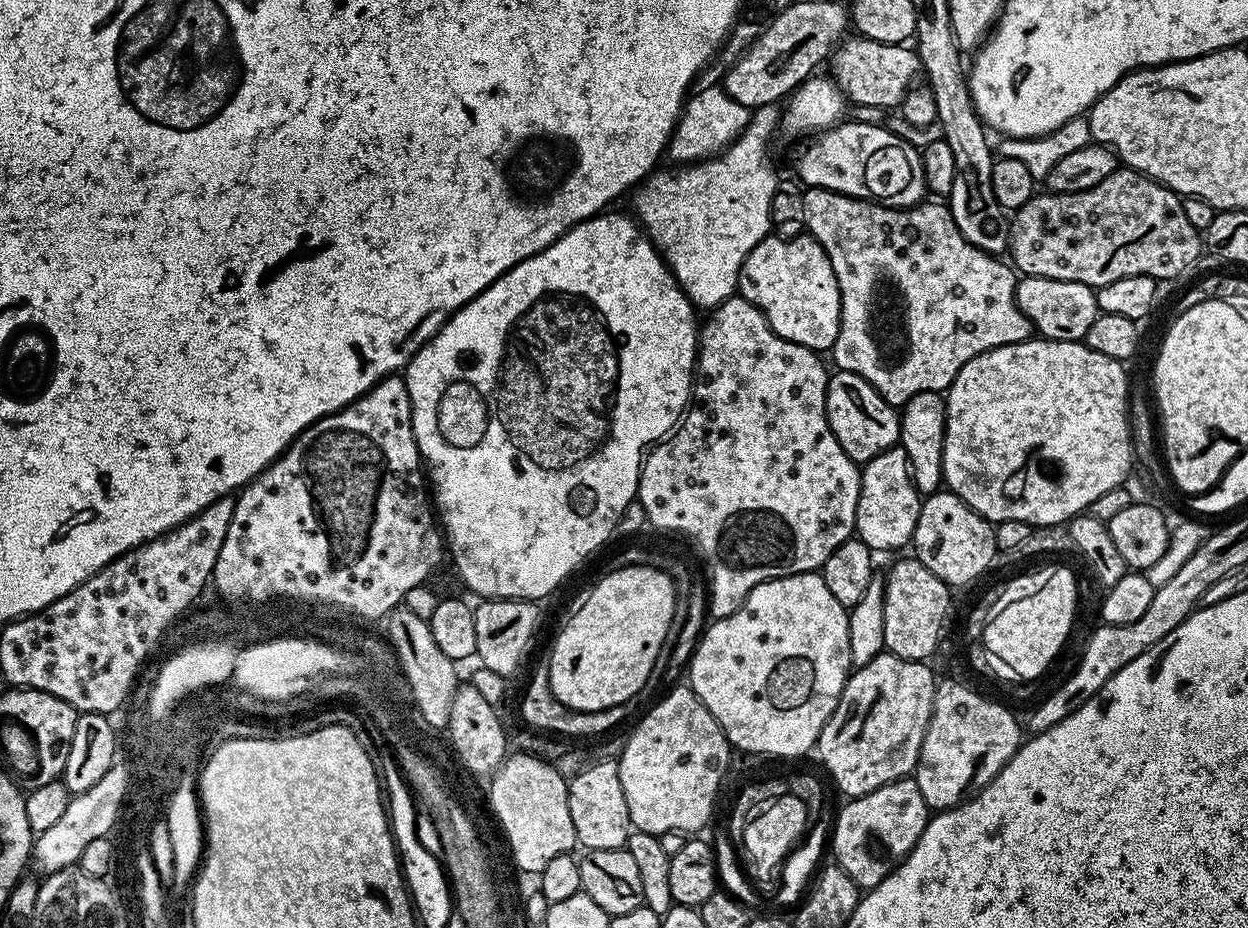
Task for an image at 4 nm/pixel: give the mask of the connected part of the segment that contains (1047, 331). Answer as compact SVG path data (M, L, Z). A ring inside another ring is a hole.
M1021 275L1016 281L1016 301L1033 329L1045 340L1083 341L1098 314L1096 292L1082 282Z

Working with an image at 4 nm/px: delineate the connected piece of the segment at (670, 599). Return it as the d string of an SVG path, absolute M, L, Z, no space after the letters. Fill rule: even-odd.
M628 565L624 569L605 571L604 577L593 586L588 592L588 597L580 604L580 609L569 618L564 624L564 629L556 636L556 641L552 644L552 653L546 656L549 666L549 690L553 698L574 711L582 712L606 712L619 704L632 702L635 695L641 690L640 680L646 682L644 676L649 677L650 670L654 668L654 660L658 655L658 650L665 641L666 630L670 627L670 620L674 613L675 604L675 586L667 572L662 569L652 568L650 565Z

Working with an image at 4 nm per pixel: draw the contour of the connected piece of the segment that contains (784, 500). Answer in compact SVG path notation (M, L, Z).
M733 294L729 300L723 300L717 308L711 309L707 316L708 321L705 324L703 321L698 332L691 407L685 411L675 431L667 438L661 439L643 457L638 499L651 527L661 528L664 532L681 532L692 539L692 544L704 563L704 572L708 575L708 592L712 595L711 615L719 618L734 614L734 610L740 608L750 590L754 590L754 586L762 582L776 580L780 576L793 576L799 572L816 572L823 569L826 558L830 558L830 554L834 554L834 550L842 546L842 542L853 539L860 493L860 468L848 457L846 450L838 446L838 438L834 438L828 425L824 403L828 393L830 372L829 369L824 369L821 357L817 353L811 348L774 334L762 310L758 310L758 306L754 306L739 294Z

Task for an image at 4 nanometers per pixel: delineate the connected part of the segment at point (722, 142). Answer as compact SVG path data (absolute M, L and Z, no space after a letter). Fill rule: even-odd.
M721 85L700 88L695 92L685 101L666 149L668 158L678 166L686 166L719 155L741 137L751 115L751 111L730 98Z

